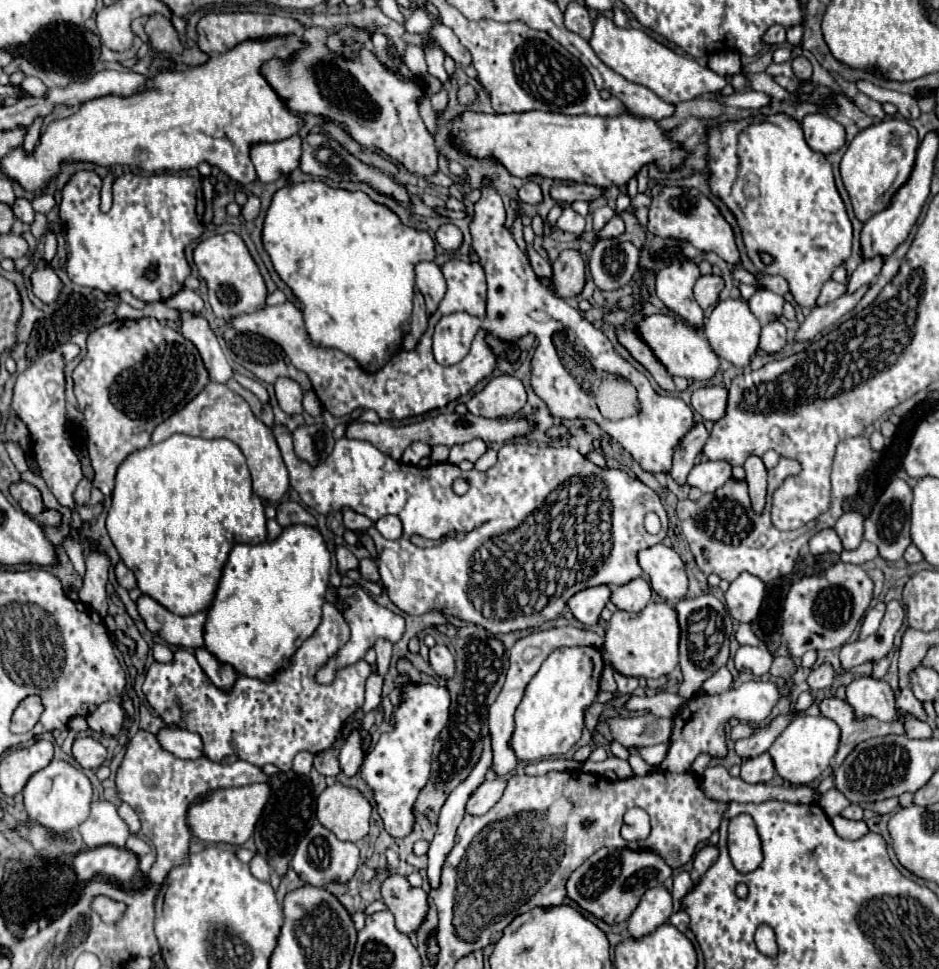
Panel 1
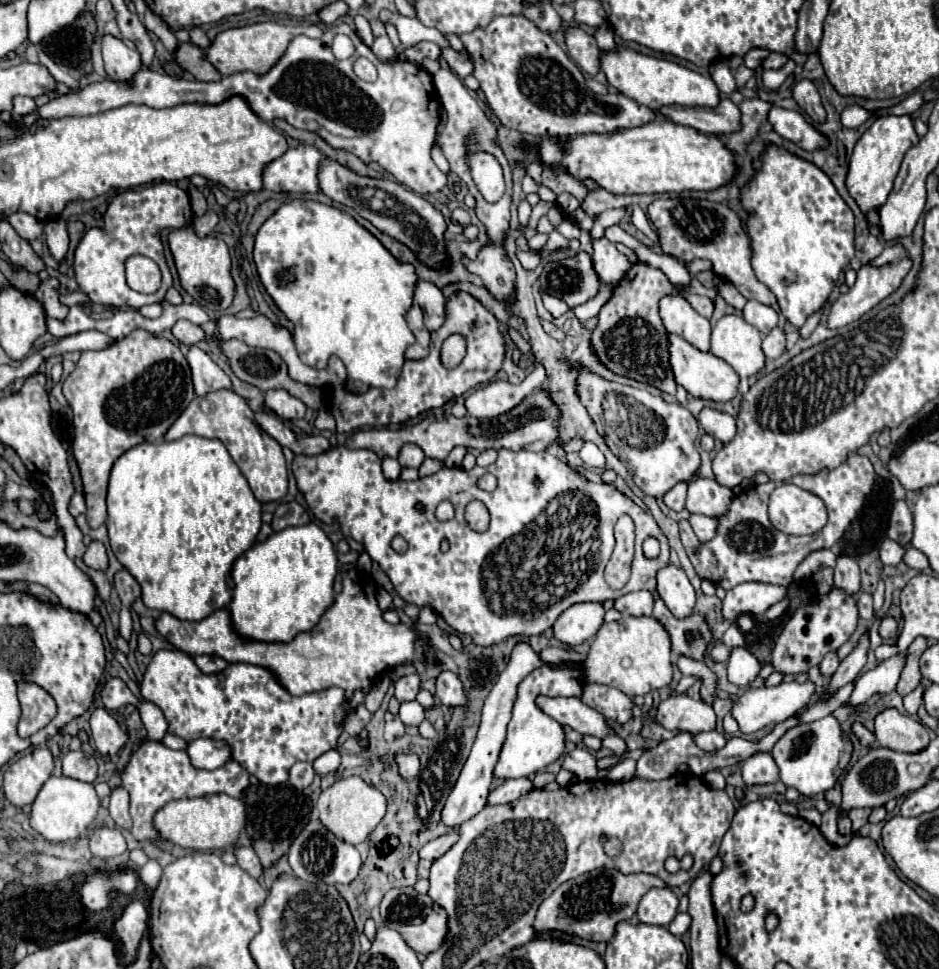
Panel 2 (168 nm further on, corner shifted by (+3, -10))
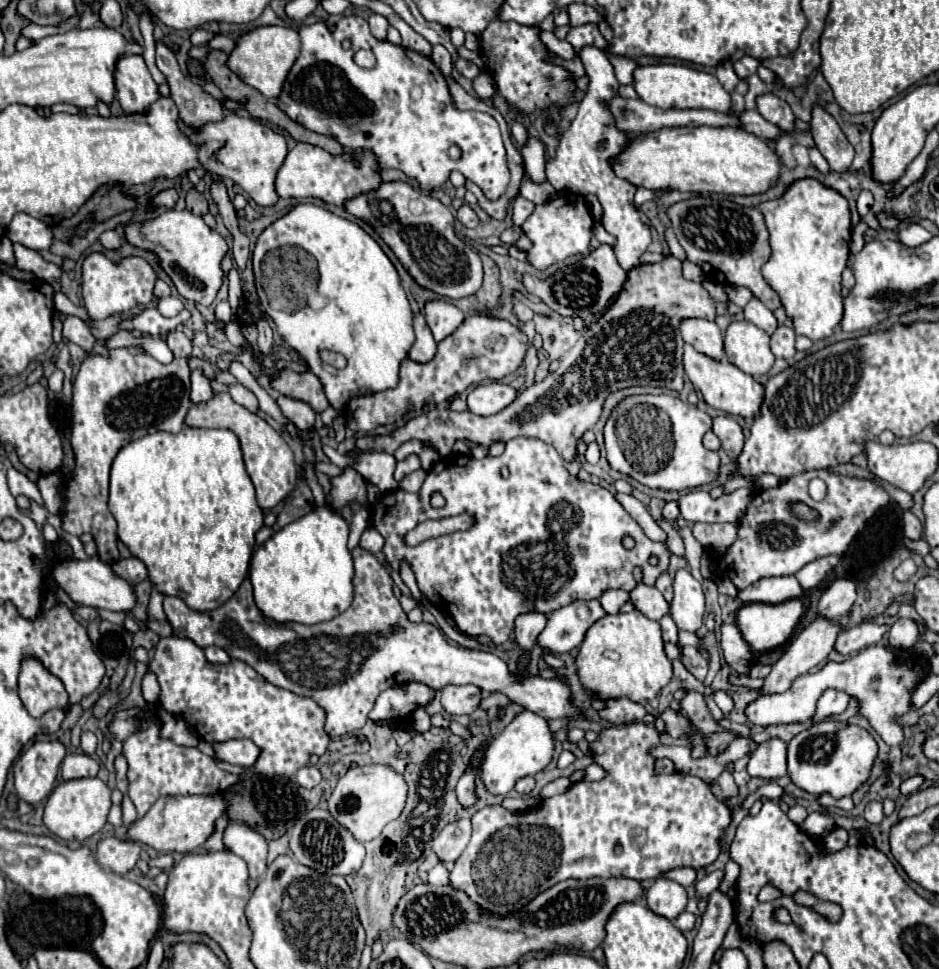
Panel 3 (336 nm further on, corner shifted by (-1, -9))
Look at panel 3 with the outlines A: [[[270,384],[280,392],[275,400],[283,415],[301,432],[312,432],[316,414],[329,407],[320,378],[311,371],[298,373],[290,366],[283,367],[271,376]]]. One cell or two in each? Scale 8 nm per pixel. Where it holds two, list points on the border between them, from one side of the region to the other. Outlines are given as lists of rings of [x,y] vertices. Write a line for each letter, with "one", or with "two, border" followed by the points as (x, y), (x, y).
A: two, border (280, 395), (300, 399), (306, 402), (316, 413)

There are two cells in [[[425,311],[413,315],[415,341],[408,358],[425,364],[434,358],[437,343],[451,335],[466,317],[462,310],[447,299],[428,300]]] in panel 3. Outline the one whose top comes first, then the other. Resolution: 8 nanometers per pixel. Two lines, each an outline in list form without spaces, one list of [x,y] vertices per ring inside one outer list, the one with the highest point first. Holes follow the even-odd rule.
[[[445,298],[428,300],[425,304],[423,313],[437,343],[454,333],[466,317],[462,310]]]
[[[424,313],[413,315],[415,341],[409,350],[408,358],[414,362],[425,364],[434,358],[437,352],[437,342],[430,331]]]

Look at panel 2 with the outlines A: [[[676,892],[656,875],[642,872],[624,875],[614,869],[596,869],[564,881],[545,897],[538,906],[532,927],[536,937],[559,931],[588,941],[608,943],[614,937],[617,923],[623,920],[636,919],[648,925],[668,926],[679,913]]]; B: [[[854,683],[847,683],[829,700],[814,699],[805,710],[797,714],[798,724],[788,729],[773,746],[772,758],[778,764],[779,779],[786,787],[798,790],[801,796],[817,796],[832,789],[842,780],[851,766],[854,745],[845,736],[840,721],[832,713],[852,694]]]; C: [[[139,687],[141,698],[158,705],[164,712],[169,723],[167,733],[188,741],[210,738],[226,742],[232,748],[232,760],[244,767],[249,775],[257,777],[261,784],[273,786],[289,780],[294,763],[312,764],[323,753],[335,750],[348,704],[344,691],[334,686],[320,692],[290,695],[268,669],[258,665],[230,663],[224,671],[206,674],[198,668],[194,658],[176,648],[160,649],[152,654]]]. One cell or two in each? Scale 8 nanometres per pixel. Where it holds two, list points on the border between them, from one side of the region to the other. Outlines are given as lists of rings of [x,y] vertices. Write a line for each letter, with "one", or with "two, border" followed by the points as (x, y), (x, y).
A: two, border (665, 886), (652, 887), (638, 901), (634, 913), (636, 918)
B: two, border (831, 714), (815, 720), (799, 724)
C: one

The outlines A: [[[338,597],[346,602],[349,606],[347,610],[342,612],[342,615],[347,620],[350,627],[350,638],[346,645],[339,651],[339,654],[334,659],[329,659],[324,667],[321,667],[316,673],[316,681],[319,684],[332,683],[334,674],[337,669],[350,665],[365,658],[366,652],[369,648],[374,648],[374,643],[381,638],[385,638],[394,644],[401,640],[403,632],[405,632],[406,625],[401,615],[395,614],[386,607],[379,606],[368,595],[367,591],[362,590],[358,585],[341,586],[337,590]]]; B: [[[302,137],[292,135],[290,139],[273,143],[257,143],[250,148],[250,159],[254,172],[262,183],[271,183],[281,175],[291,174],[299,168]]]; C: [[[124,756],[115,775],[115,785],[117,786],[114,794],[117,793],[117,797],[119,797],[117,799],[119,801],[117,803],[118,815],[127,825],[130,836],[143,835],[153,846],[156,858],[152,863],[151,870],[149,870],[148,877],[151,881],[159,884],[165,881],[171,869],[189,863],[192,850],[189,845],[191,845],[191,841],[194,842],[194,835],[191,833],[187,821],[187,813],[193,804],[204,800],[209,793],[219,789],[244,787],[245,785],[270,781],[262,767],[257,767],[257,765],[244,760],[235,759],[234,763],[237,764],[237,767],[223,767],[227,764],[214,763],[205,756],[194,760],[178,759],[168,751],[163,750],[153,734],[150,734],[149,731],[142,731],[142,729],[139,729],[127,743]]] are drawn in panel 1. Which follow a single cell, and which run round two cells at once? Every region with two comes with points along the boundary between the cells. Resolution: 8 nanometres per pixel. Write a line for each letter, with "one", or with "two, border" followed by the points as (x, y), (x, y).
A: one
B: one
C: two, border (119, 802), (126, 802), (136, 814), (140, 821), (141, 834)

